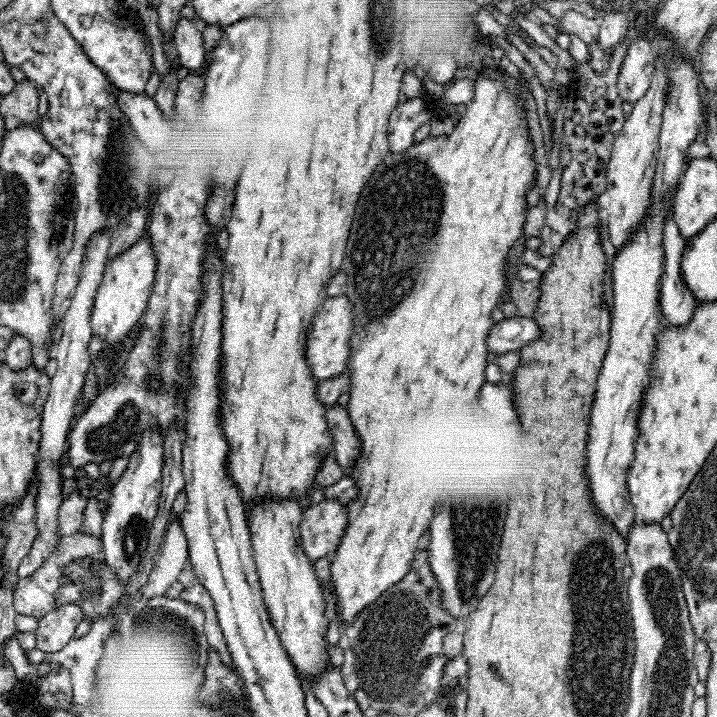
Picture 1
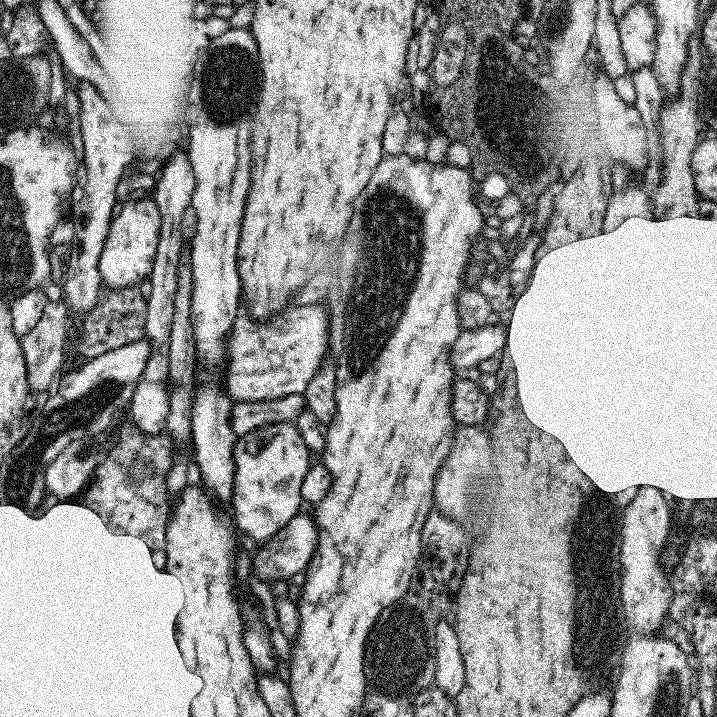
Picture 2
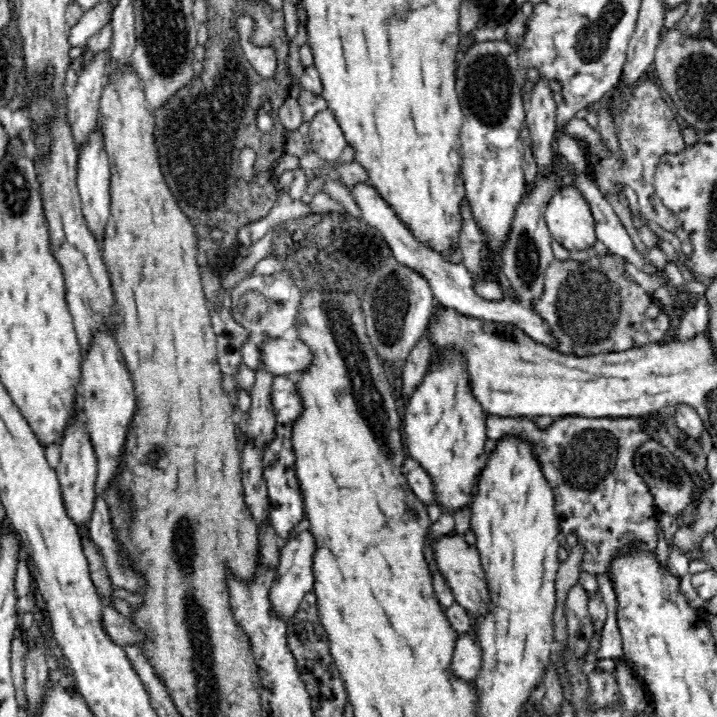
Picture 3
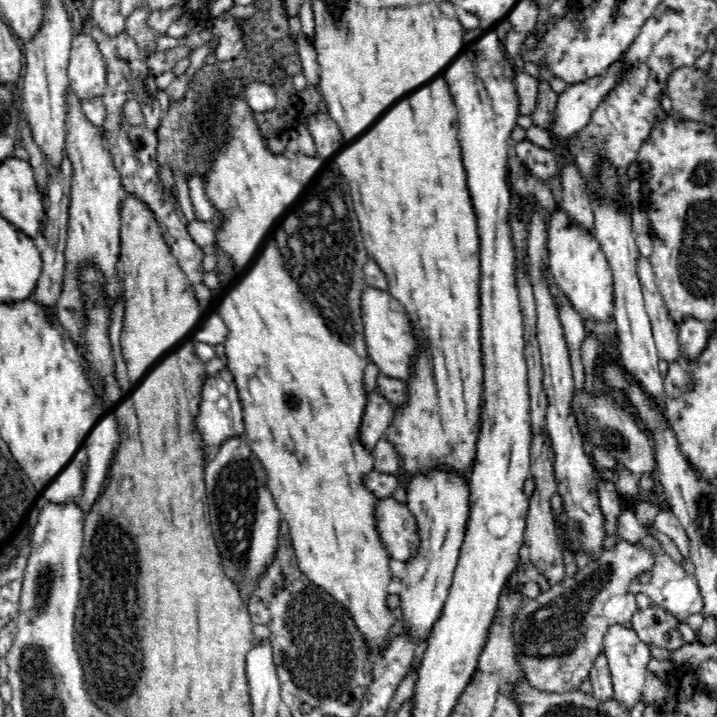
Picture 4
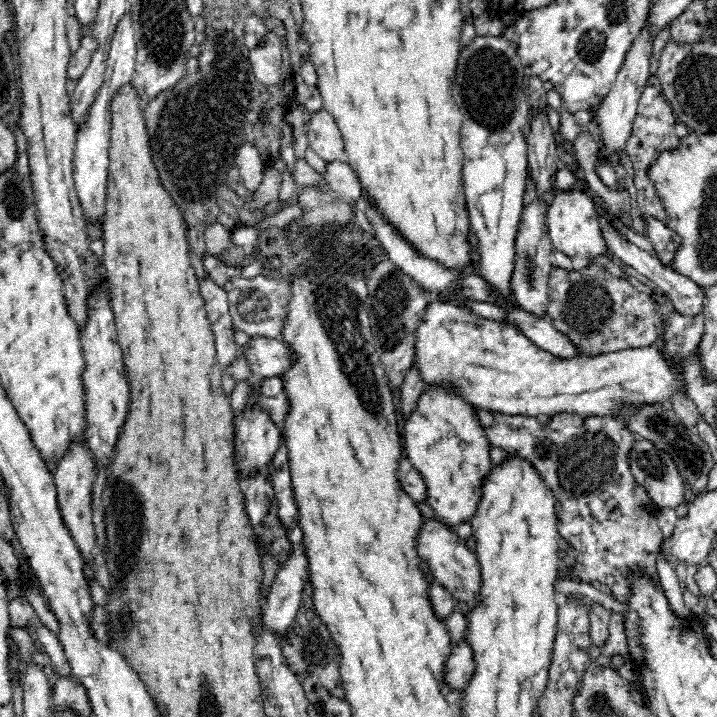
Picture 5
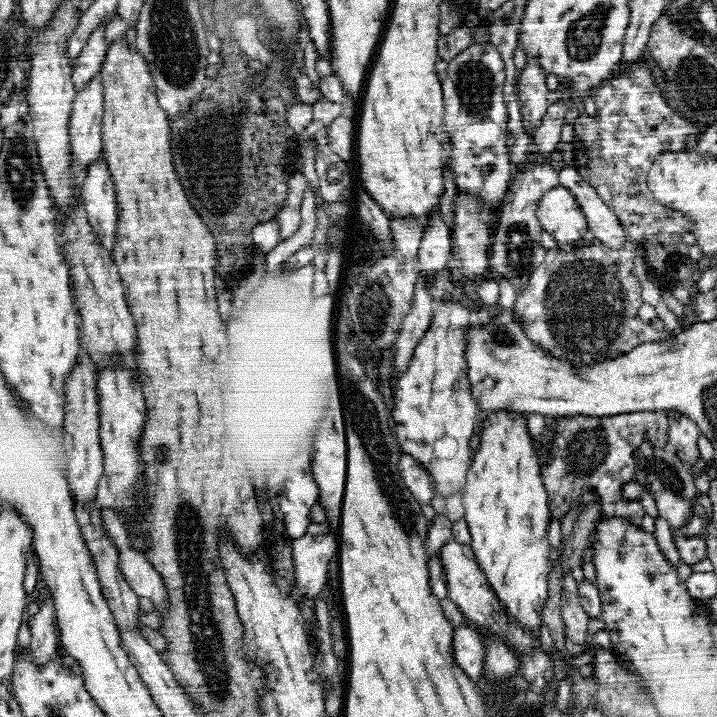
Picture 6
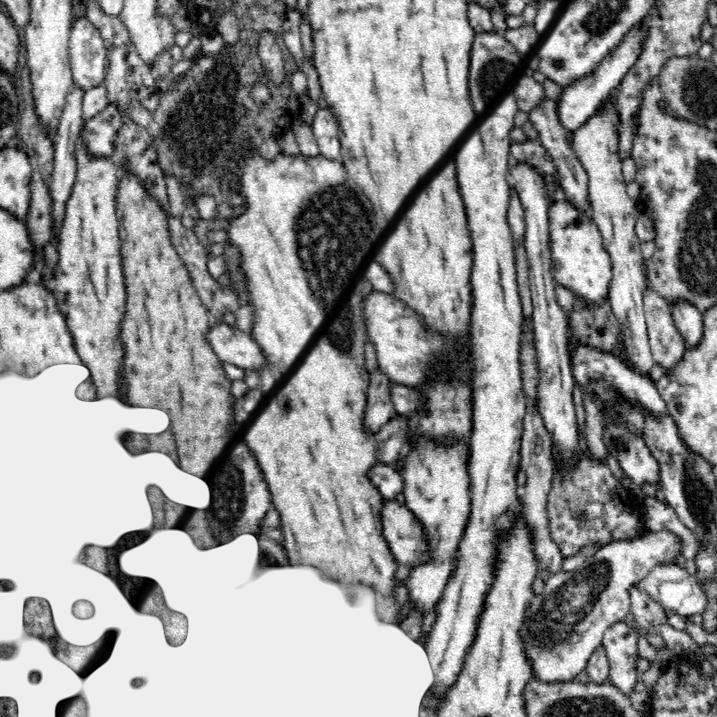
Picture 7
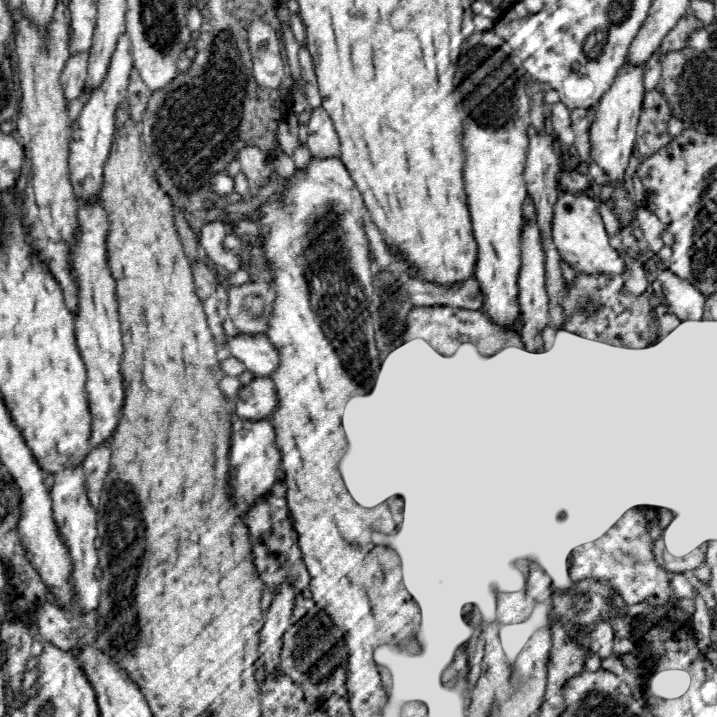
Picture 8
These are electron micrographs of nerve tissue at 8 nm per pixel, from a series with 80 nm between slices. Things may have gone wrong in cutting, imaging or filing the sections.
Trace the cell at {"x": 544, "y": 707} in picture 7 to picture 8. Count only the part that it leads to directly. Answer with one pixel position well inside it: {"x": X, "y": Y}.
{"x": 596, "y": 704}

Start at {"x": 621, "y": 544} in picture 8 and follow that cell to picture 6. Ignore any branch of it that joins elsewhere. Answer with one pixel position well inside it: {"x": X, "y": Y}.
{"x": 589, "y": 460}

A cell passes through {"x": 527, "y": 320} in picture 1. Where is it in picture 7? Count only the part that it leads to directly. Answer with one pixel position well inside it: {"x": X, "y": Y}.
{"x": 233, "y": 345}

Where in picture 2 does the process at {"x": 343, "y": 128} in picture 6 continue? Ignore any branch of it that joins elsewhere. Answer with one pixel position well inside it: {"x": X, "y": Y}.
{"x": 395, "y": 134}

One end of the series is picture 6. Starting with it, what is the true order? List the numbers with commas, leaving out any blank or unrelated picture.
6, 3, 5, 8, 2, 7, 4, 1

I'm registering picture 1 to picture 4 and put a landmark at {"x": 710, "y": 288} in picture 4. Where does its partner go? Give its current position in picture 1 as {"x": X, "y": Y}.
{"x": 1, "y": 293}

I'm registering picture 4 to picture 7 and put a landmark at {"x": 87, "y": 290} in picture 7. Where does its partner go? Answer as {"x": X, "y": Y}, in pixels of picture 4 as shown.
{"x": 91, "y": 295}

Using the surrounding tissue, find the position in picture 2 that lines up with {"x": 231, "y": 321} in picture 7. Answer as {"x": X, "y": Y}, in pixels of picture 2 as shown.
{"x": 496, "y": 313}

